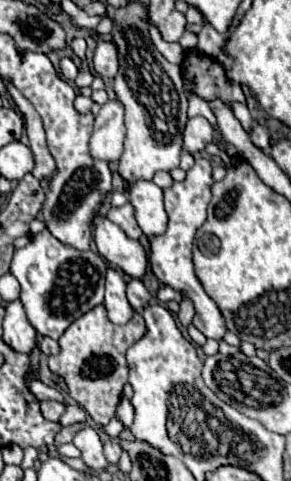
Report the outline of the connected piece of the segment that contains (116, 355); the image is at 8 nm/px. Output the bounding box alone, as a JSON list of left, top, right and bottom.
[49,305,147,425]

